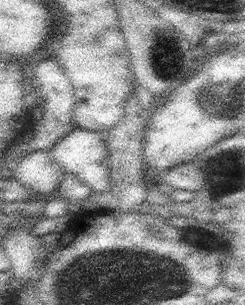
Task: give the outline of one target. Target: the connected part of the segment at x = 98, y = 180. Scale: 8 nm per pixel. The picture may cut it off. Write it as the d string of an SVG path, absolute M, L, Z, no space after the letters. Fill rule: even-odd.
M76 128L66 133L50 150L54 160L68 174L73 174L82 184L90 187L92 194L109 192L110 180L108 170L108 149L106 141L98 131Z

